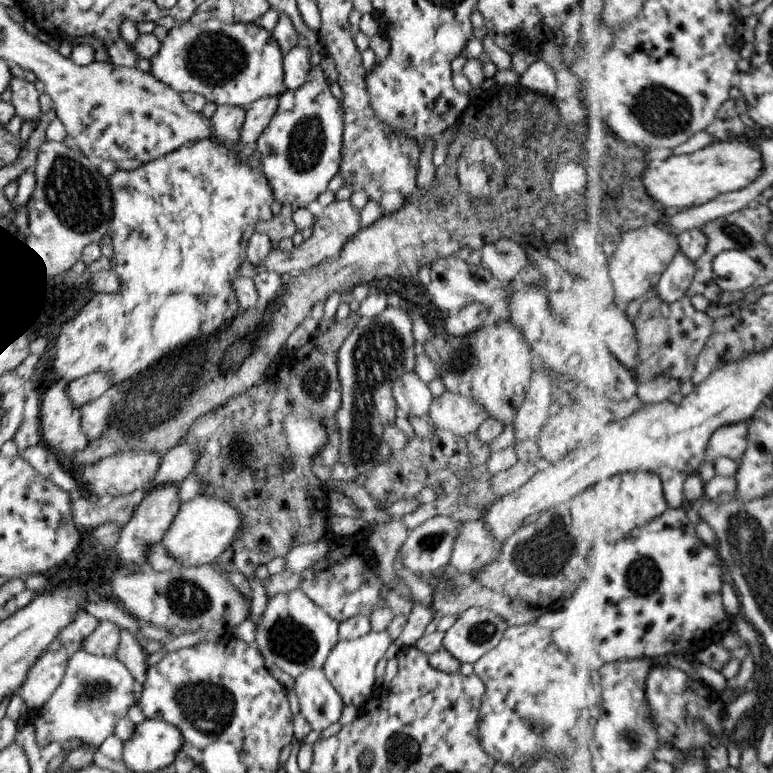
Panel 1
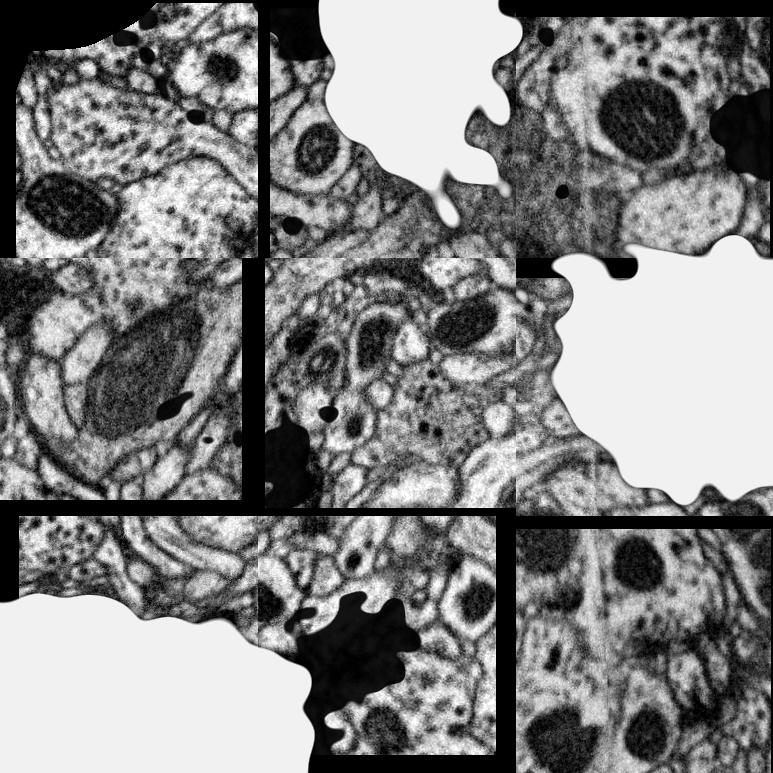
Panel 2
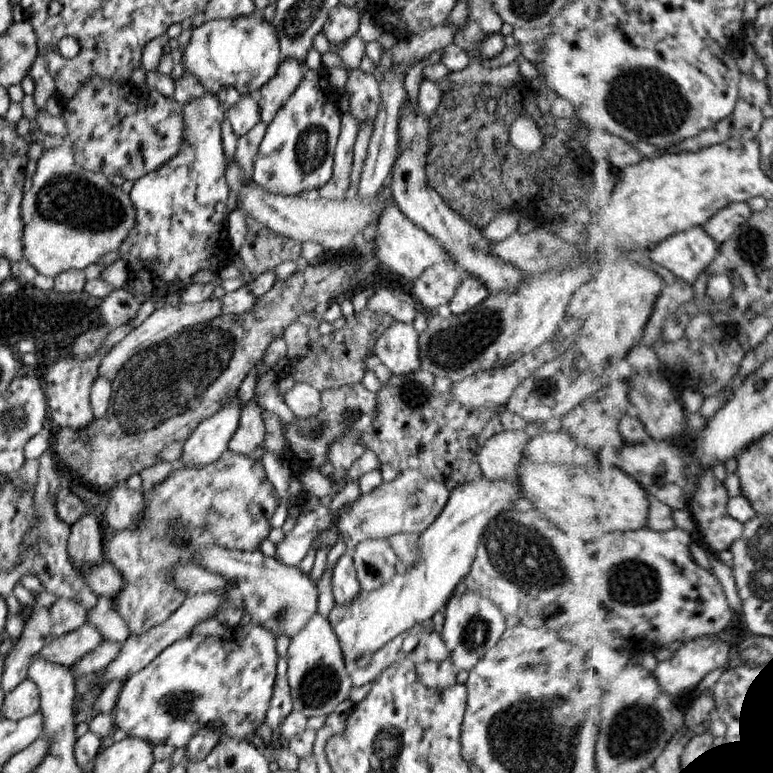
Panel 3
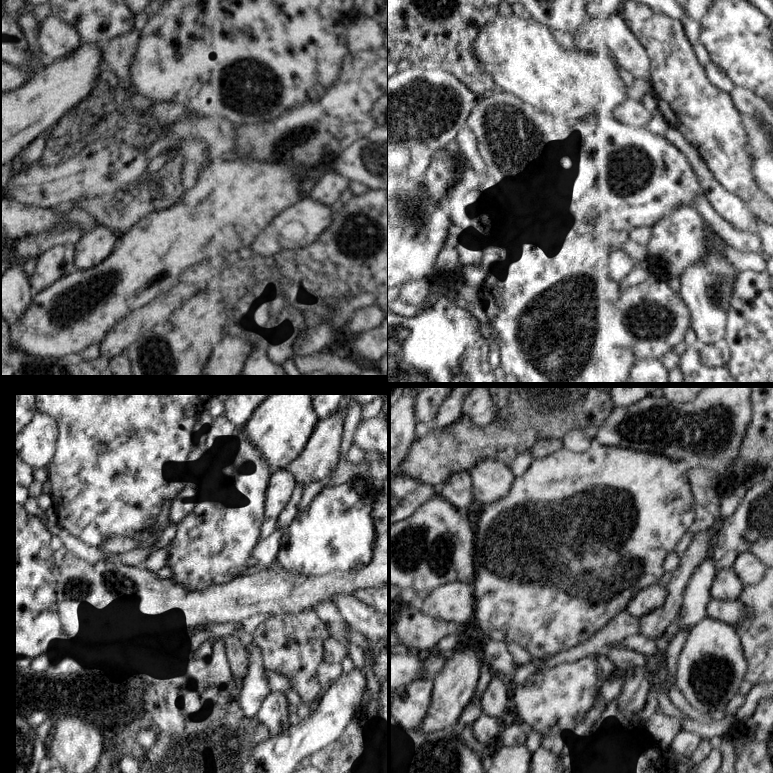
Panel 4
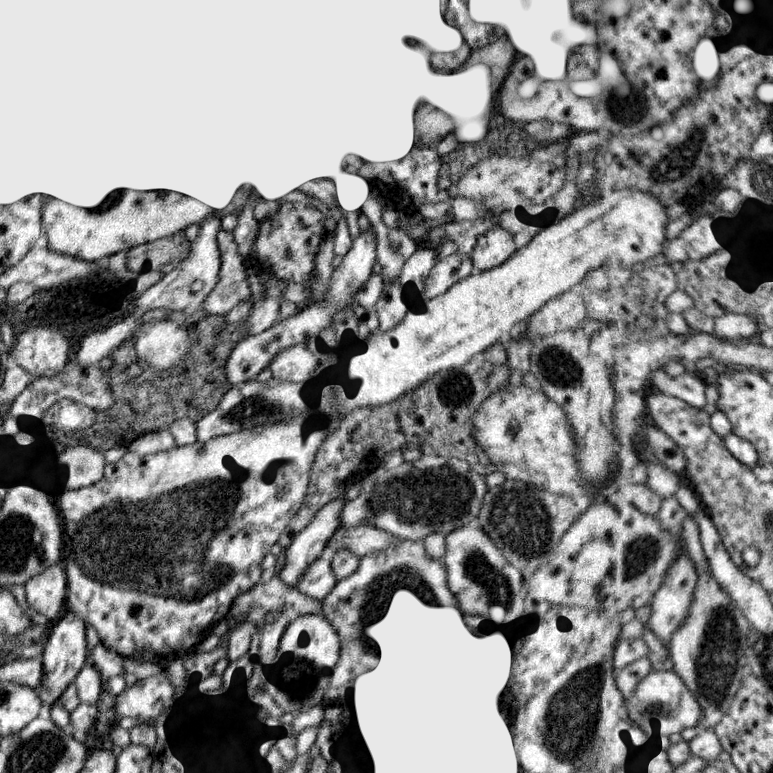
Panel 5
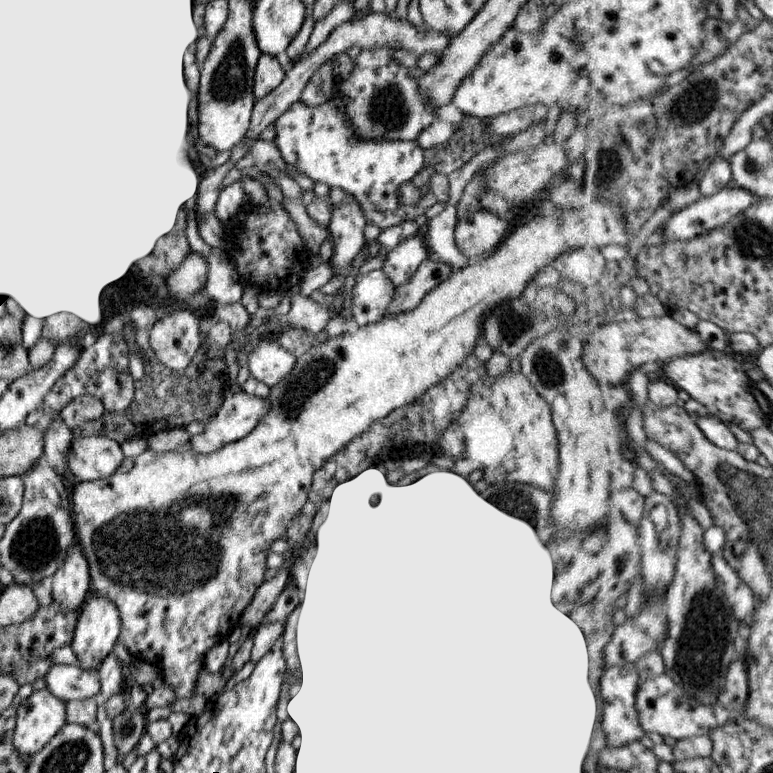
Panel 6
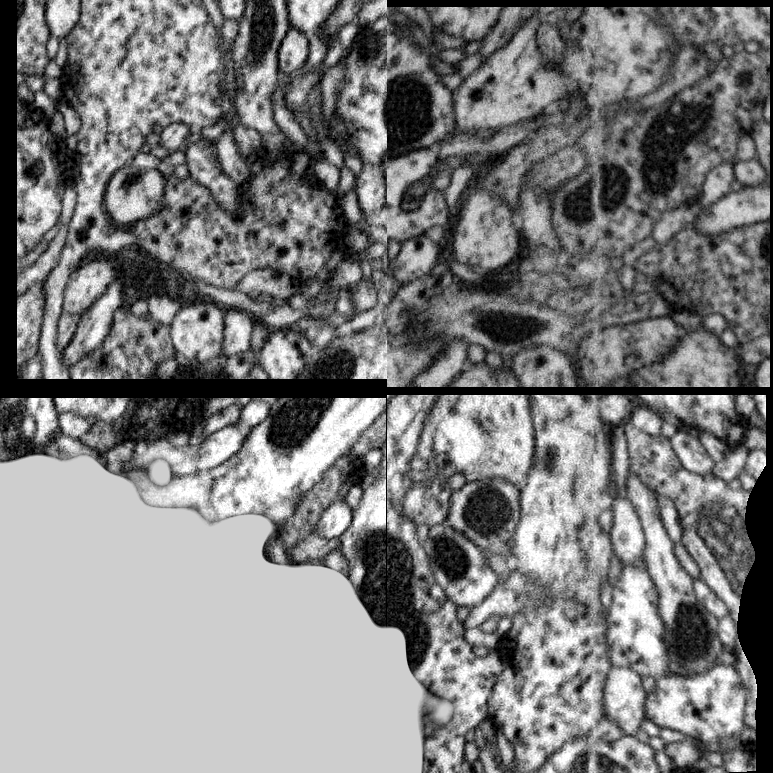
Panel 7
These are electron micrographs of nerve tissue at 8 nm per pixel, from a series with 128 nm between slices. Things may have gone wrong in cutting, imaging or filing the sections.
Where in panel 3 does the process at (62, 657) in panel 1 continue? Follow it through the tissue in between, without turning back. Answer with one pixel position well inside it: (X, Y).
(25, 699)

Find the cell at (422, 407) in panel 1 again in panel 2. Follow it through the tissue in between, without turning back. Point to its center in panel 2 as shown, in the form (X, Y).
(411, 346)

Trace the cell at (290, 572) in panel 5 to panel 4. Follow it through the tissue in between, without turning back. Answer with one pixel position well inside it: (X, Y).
(694, 607)

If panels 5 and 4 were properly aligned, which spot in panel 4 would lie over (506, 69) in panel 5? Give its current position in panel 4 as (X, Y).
(113, 51)

